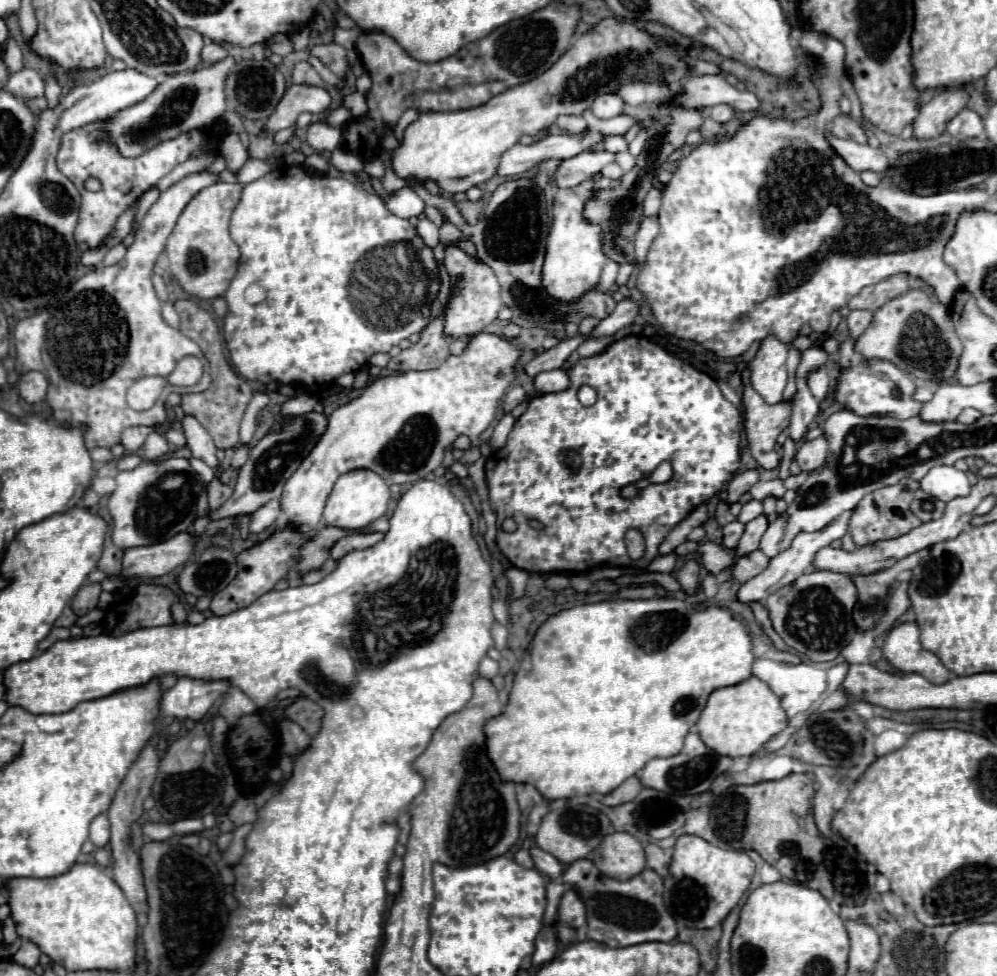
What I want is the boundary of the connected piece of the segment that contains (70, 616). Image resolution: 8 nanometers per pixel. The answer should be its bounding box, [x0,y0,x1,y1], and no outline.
[54,605,78,627]

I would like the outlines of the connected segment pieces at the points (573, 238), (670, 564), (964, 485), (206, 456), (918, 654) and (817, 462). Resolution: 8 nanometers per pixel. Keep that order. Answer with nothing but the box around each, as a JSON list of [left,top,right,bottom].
[[542,179,608,303],[648,553,678,573],[920,465,970,503],[182,415,218,467],[884,623,950,685],[794,437,828,473]]

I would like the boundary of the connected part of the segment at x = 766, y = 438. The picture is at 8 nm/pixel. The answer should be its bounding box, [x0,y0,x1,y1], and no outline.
[742,371,792,469]

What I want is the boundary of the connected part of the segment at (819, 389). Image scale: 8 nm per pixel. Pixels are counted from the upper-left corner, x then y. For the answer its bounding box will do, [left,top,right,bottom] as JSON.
[808,369,832,401]

